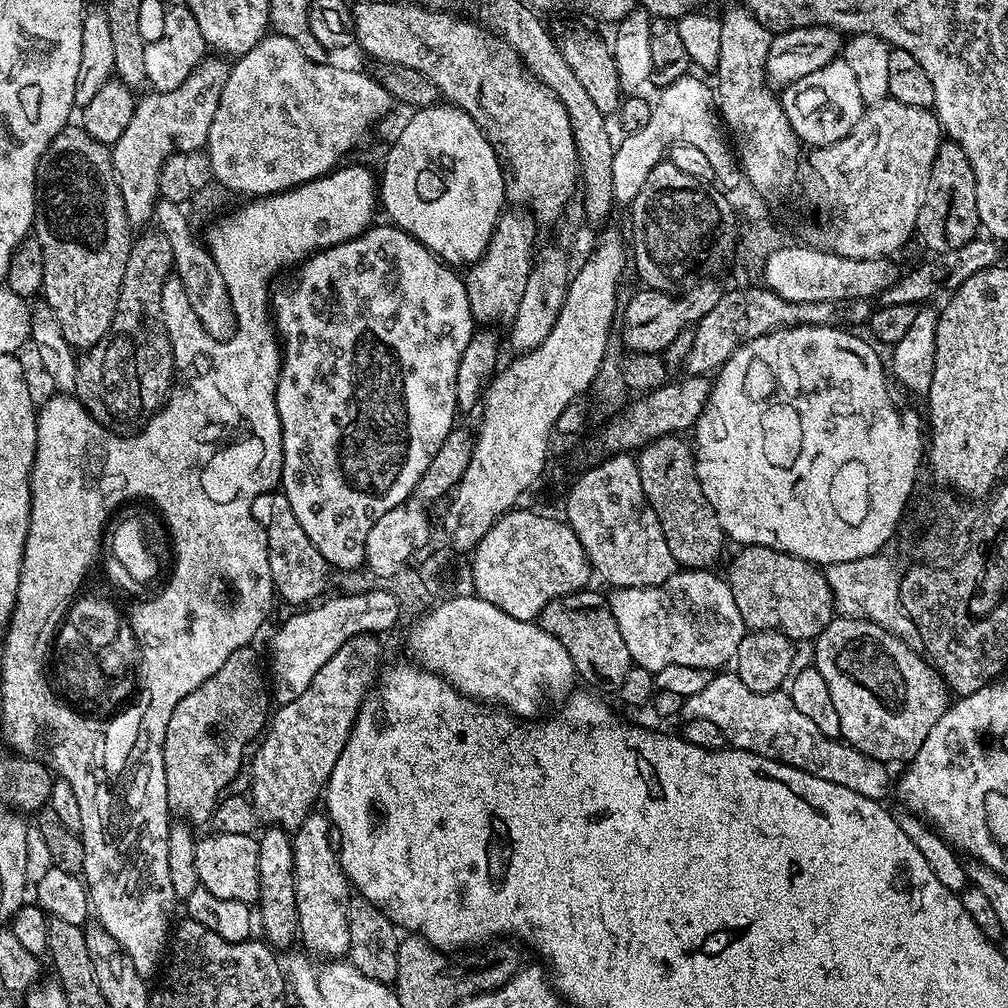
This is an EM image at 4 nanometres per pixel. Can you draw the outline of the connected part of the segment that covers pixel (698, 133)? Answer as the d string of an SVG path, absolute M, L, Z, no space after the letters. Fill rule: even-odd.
M689 74L672 84L663 85L659 92L660 97L655 97L649 124L642 130L627 133L623 137L625 140L615 145L612 154L612 199L617 205L631 205L638 190L642 190L642 182L646 182L646 174L650 174L650 170L665 159L671 145L685 144L702 150L710 160L716 175L715 183L721 184L721 189L734 186L742 176L737 153L720 118L713 89L711 92L695 74Z

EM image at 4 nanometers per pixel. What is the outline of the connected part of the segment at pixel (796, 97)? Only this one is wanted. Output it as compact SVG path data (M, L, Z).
M842 58L833 60L831 64L822 66L820 70L814 70L785 87L782 103L797 137L805 145L812 144L811 146L836 144L846 138L846 134L854 130L858 118L862 118L866 107L862 94L858 94L858 82L854 73Z

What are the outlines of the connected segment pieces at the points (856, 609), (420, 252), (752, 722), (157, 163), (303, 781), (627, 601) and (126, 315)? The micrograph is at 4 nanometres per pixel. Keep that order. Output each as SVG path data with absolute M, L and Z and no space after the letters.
M883 553L866 555L851 562L830 564L825 567L824 578L832 591L835 611L842 616L853 616L859 620L869 620L882 630L894 634L899 640L911 641L914 636L912 622L902 606L899 597L901 573L894 568Z
M383 223L367 228L361 236L342 242L338 246L321 248L320 251L312 253L299 265L295 273L296 285L274 300L274 327L282 341L280 377L276 383L276 409L278 422L282 426L284 455L280 484L302 530L306 530L306 538L310 538L310 542L318 546L318 554L326 558L329 566L333 569L341 568L344 572L364 564L366 534L370 534L370 526L374 526L374 522L378 522L378 518L382 518L386 510L394 510L415 493L418 478L426 474L430 458L438 454L438 446L442 446L442 442L446 442L446 438L452 433L457 423L456 416L458 417L458 362L462 362L462 350L466 350L466 342L470 342L474 331L465 277L461 273L459 276L456 273L459 271L455 267L445 264L435 252L431 252L425 244L418 242L408 232L391 223Z
M724 670L713 675L698 694L687 697L686 712L693 720L714 722L729 745L765 756L768 759L765 761L797 768L808 776L846 786L846 790L854 790L854 794L862 794L871 800L883 801L884 795L890 792L885 761L862 754L843 739L822 734L818 726L794 706L787 691L755 692L736 676L735 671Z
M208 54L177 89L169 92L152 90L149 96L141 95L137 99L134 118L130 118L122 138L118 138L118 142L110 148L116 181L126 206L126 218L133 229L143 229L147 225L144 223L153 219L164 163L176 152L193 154L207 145L210 122L214 122L231 69L232 64L225 57Z
M362 634L344 642L316 672L300 697L271 713L248 766L252 772L248 794L263 823L295 832L315 807L324 781L349 740L361 702L379 673L382 652L379 640L377 635Z
M702 568L677 570L657 588L618 588L611 593L613 596L607 597L635 667L645 668L648 673L655 674L666 666L694 666L720 670L735 661L738 642L742 642L746 629L742 622L742 614L738 614L738 605L734 603L734 594L727 579L723 575L715 576L714 573L715 571Z
M141 231L132 241L130 258L126 262L126 274L122 278L118 306L110 330L76 362L75 399L80 401L80 405L86 408L103 428L124 430L127 429L124 428L127 424L143 425L163 408L174 383L176 363L172 357L172 347L162 310L162 286L166 286L169 276L174 272L170 242L162 231L148 231Z

